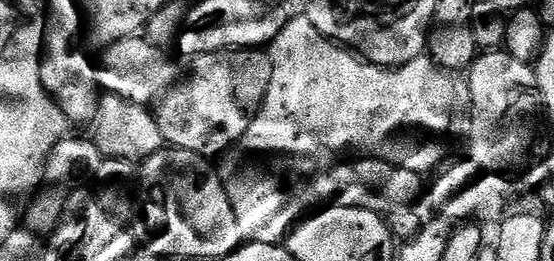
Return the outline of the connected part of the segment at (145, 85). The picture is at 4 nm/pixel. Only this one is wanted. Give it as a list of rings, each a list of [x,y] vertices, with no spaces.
[[[141,35],[131,36],[129,40],[118,40],[112,47],[101,53],[96,64],[98,86],[103,93],[110,93],[128,102],[150,106],[174,87],[180,72],[174,69],[163,49],[157,48]]]

